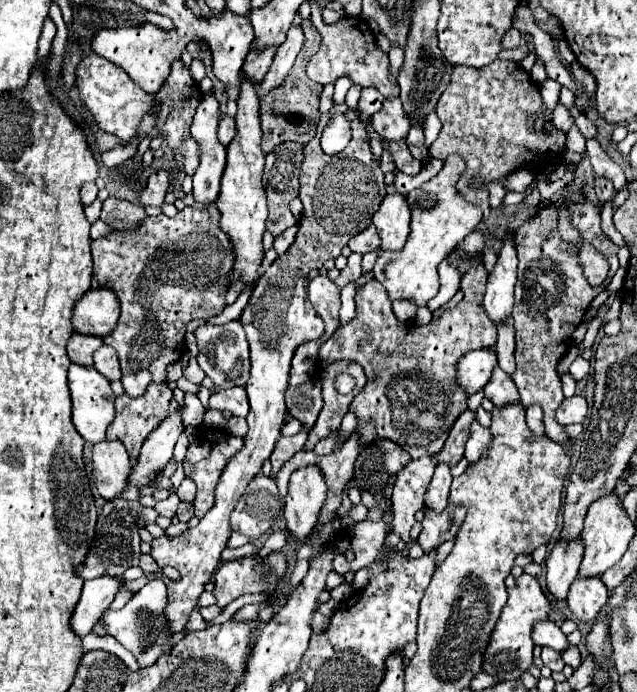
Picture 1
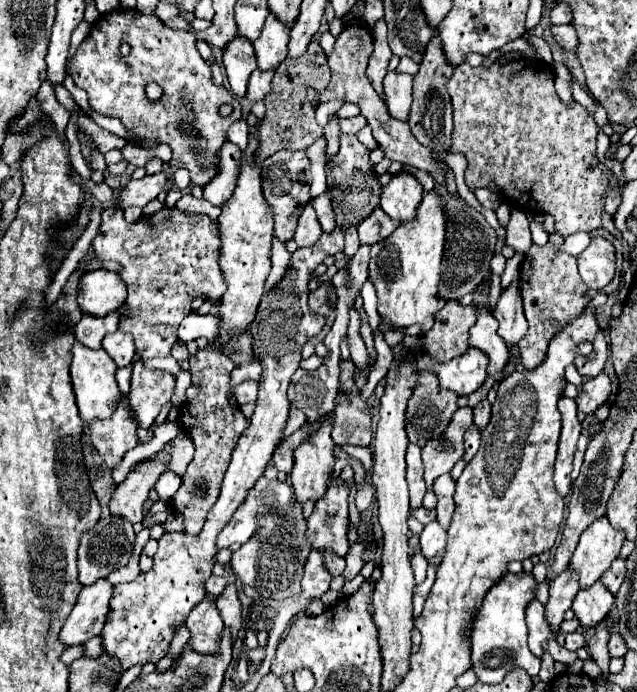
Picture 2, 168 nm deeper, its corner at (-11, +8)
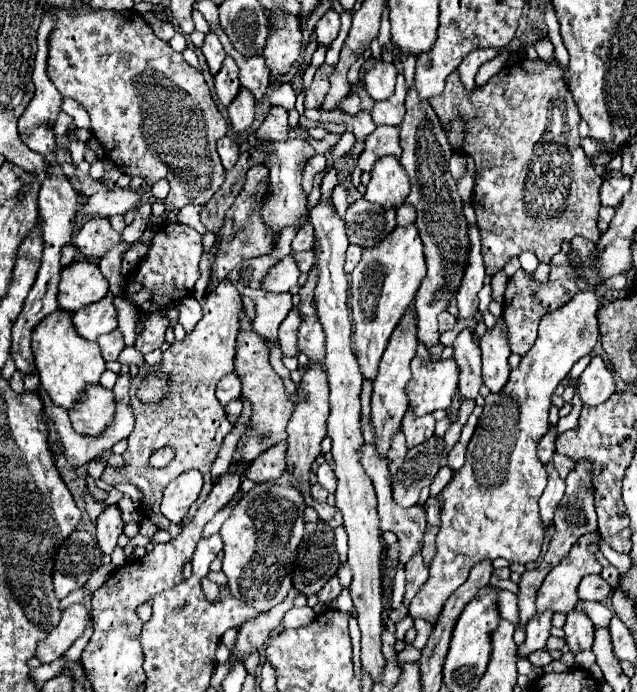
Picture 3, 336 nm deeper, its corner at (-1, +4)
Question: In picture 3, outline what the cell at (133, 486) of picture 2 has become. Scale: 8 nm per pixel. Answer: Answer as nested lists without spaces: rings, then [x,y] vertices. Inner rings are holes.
[[[118,504],[106,506],[96,520],[96,538],[104,554],[112,554],[112,550],[116,548],[118,536],[122,534],[122,528],[124,528],[124,520]]]

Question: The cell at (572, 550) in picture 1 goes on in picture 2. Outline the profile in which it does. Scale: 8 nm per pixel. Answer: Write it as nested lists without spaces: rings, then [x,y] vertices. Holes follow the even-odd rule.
[[[568,570],[550,584],[550,598],[544,606],[544,610],[546,610],[546,620],[552,628],[552,632],[560,632],[564,612],[570,610],[570,604],[578,590],[580,590],[580,586],[576,584],[576,576],[572,576],[572,572],[568,572]]]

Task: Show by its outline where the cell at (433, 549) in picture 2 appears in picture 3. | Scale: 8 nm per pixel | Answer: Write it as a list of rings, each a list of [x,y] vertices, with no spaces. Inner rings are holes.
[[[418,552],[418,556],[412,556],[412,560],[406,562],[406,594],[404,594],[406,604],[410,604],[410,600],[420,592],[426,580],[428,580],[428,566],[424,564],[422,554]]]

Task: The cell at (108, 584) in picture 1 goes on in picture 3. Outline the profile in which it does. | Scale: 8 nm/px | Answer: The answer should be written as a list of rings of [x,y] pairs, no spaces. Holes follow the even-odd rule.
[[[84,604],[68,606],[62,612],[60,624],[48,634],[46,640],[38,642],[36,656],[42,662],[52,662],[60,658],[74,644],[74,640],[78,640],[84,634],[88,624],[90,624],[90,612]]]

